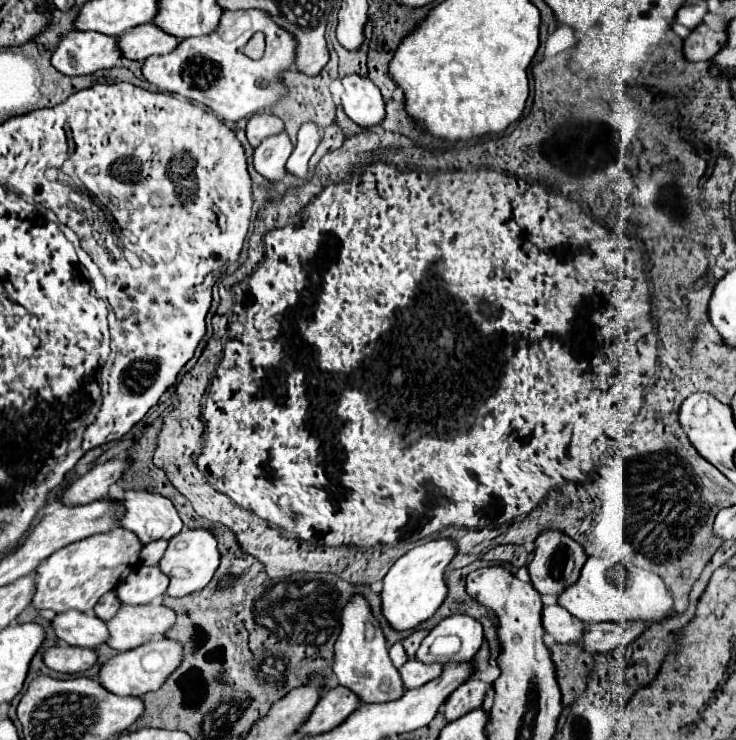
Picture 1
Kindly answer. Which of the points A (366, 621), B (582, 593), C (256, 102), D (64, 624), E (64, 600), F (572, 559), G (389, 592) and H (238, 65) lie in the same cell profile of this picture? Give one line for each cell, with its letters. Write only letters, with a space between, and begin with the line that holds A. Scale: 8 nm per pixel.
A
B
C H
D
E
F
G

